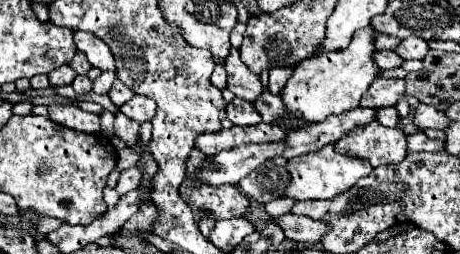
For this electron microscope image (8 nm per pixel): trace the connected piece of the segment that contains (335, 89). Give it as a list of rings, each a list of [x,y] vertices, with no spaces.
[[[368,26],[354,40],[350,42],[350,48],[346,52],[332,52],[326,56],[312,56],[306,58],[300,66],[296,66],[294,74],[288,78],[284,90],[280,92],[286,116],[294,118],[300,116],[304,122],[322,122],[322,118],[330,114],[342,114],[346,110],[358,108],[362,94],[368,90],[372,80],[376,80],[378,68],[372,60],[374,44],[372,44],[374,28]]]

